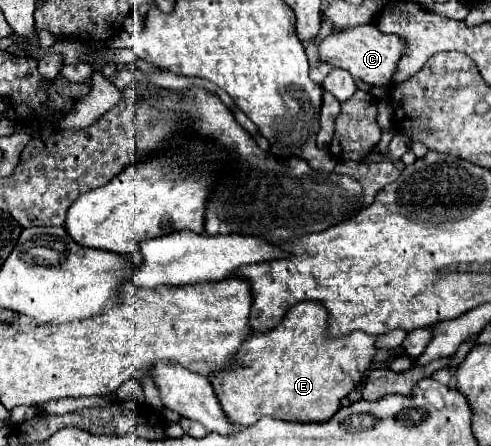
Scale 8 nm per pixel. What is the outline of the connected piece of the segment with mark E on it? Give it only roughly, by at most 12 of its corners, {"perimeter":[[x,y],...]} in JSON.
{"perimeter":[[300,302],[212,374],[238,426],[324,422],[362,390],[376,336]]}

